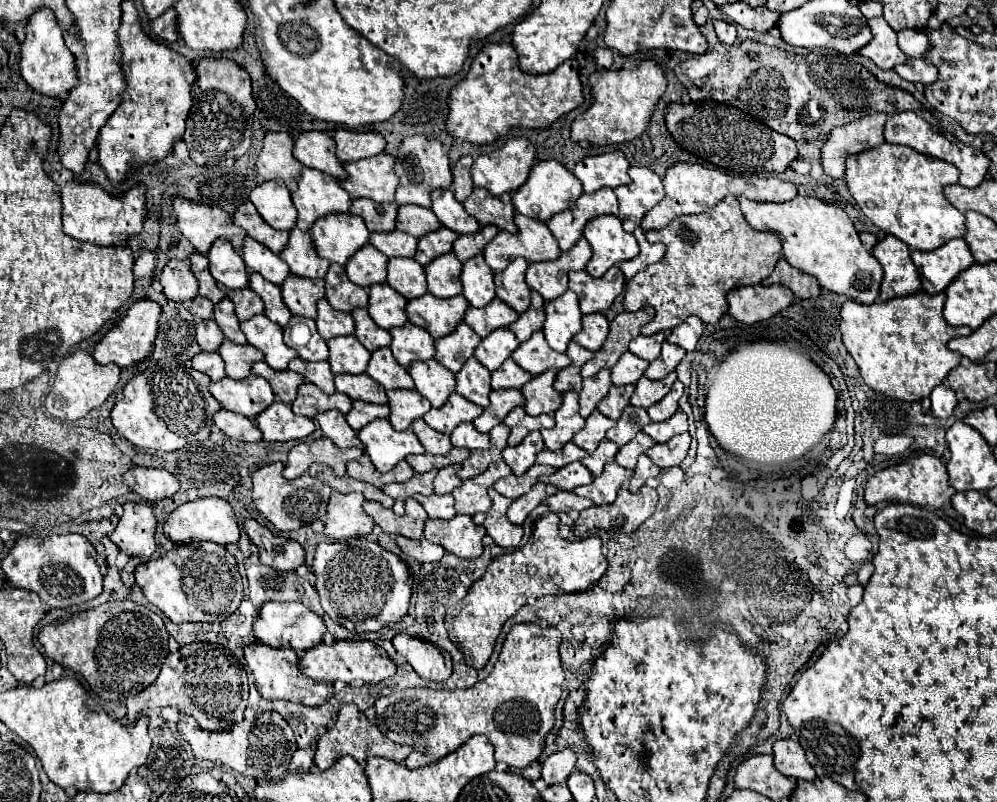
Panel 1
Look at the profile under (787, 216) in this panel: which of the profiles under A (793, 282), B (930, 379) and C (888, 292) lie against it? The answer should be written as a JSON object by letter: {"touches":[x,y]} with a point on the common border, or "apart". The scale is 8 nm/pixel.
{"A":{"touches":[803,271]},"B":{"touches":[863,302]},"C":{"touches":[881,269]}}

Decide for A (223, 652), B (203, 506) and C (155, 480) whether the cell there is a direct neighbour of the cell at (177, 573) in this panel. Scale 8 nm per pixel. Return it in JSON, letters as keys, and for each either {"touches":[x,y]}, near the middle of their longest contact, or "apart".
{"A":{"touches":[214,622]},"B":{"touches":[201,541]},"C":"apart"}

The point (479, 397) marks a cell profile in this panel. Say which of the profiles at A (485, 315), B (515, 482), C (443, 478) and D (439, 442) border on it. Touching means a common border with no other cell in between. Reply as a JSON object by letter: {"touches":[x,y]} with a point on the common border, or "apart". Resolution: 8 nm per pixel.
{"A":"apart","B":"apart","C":"apart","D":"apart"}

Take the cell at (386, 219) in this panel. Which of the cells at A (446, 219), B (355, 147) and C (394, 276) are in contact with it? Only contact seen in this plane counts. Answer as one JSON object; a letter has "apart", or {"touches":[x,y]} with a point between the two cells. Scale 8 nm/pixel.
{"A":"apart","B":"apart","C":"apart"}

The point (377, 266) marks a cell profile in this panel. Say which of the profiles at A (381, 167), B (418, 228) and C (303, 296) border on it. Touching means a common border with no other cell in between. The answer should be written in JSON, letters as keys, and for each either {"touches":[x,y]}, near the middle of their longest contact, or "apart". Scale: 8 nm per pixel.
{"A":"apart","B":"apart","C":"apart"}

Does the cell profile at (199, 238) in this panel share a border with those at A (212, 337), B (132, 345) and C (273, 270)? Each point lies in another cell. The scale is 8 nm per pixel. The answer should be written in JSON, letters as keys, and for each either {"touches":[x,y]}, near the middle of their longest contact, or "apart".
{"A":"apart","B":"apart","C":{"touches":[242,243]}}

